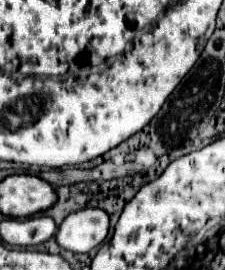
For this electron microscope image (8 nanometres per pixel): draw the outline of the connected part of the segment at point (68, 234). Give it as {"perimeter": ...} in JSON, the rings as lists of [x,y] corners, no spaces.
{"perimeter":[[[84,208],[70,214],[56,232],[56,240],[70,252],[90,252],[108,234],[108,214],[100,208]]]}

